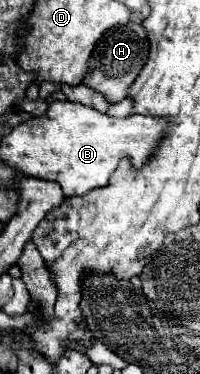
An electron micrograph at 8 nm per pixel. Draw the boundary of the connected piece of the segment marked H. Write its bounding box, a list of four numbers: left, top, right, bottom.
[82,23,150,103]

